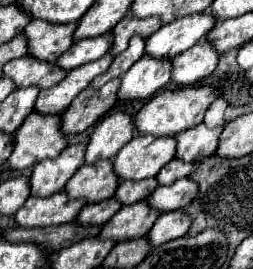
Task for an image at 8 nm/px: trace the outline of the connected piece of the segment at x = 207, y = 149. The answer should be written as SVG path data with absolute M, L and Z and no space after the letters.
M200 123L194 129L182 131L180 135L176 135L176 141L178 141L176 157L190 163L190 161L202 161L204 157L214 155L222 129L224 125L208 129L204 123Z

